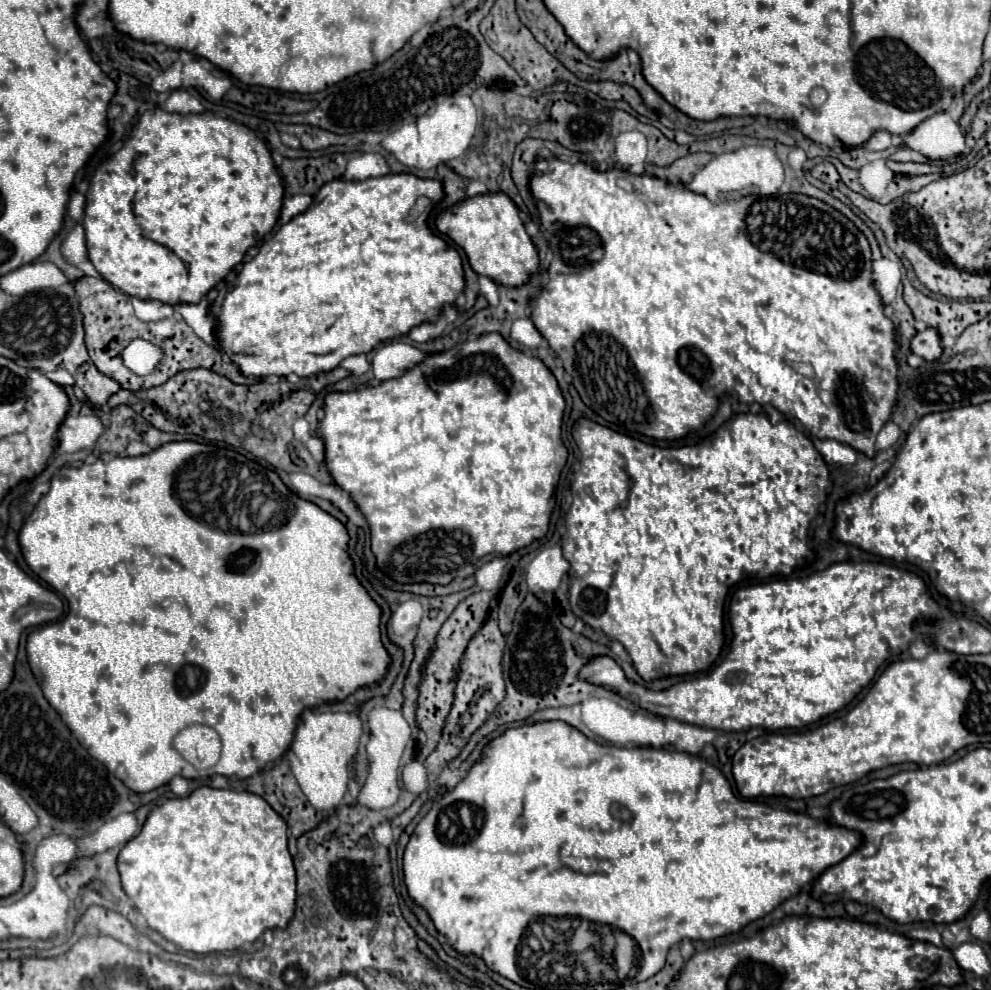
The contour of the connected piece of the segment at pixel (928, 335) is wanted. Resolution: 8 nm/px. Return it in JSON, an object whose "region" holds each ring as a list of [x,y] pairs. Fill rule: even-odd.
{"region":[[[930,327],[922,333],[916,333],[914,339],[912,339],[912,353],[924,357],[926,361],[940,359],[942,351],[944,351],[944,347],[942,347],[942,341],[940,341],[940,333],[932,331]]]}

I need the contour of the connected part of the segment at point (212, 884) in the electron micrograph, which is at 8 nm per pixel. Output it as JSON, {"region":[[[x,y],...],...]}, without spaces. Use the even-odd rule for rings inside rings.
{"region":[[[200,787],[194,793],[190,793],[184,799],[170,799],[164,805],[152,809],[148,815],[140,835],[130,839],[126,847],[118,855],[118,871],[122,877],[122,887],[128,893],[128,897],[134,901],[138,913],[142,913],[148,921],[148,925],[154,931],[160,931],[162,937],[176,943],[184,951],[194,953],[214,953],[214,951],[234,951],[242,947],[244,943],[254,943],[266,929],[284,929],[292,921],[292,915],[296,911],[296,869],[292,863],[292,855],[288,851],[288,825],[286,821],[260,797],[248,791],[232,791],[232,789],[212,789],[212,787]]]}

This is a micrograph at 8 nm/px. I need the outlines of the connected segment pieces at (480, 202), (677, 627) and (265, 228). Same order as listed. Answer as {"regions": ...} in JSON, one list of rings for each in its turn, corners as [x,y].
{"regions":[[[[504,193],[468,197],[436,217],[436,227],[460,245],[472,269],[504,287],[522,287],[538,273],[538,251],[528,237],[516,203]]],[[[752,413],[730,419],[716,431],[714,437],[694,447],[662,449],[638,439],[632,439],[628,435],[616,433],[588,419],[580,419],[576,425],[580,425],[574,431],[574,439],[580,449],[580,471],[574,475],[572,493],[578,493],[578,495],[574,495],[572,507],[566,515],[568,531],[562,537],[562,551],[566,561],[570,563],[570,607],[574,615],[582,619],[586,625],[590,625],[592,629],[602,629],[602,633],[606,633],[610,639],[620,641],[628,651],[628,655],[632,657],[632,663],[644,681],[654,681],[654,679],[672,677],[672,675],[690,675],[690,673],[710,669],[718,659],[718,655],[722,653],[722,647],[726,641],[724,603],[730,587],[734,587],[742,579],[760,575],[762,571],[766,579],[790,577],[794,569],[802,567],[812,555],[812,549],[808,547],[808,527],[818,513],[818,505],[826,501],[826,495],[828,495],[826,489],[830,485],[830,473],[822,455],[812,445],[810,437],[798,431],[792,423],[782,421],[778,425],[772,425],[768,417],[752,415]]],[[[157,107],[154,113],[144,113],[140,115],[138,125],[132,131],[132,139],[126,141],[126,145],[106,163],[100,165],[90,181],[90,189],[86,193],[86,209],[84,209],[84,231],[86,231],[86,245],[88,245],[88,259],[96,267],[96,271],[112,285],[124,291],[130,297],[138,299],[156,299],[162,303],[200,303],[204,295],[208,295],[210,289],[214,289],[220,281],[226,279],[226,275],[242,263],[246,251],[256,245],[258,235],[266,235],[274,229],[278,217],[280,217],[280,207],[284,201],[284,187],[282,179],[278,175],[278,169],[274,167],[274,161],[270,157],[270,151],[266,143],[256,137],[252,129],[248,129],[242,123],[230,121],[230,119],[220,119],[210,113],[200,113],[200,115],[178,115],[178,113],[168,113],[161,107]]]]}

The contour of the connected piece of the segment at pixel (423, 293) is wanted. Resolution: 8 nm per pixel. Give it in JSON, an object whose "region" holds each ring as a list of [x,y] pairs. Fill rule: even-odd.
{"region":[[[390,173],[384,177],[376,179],[364,179],[364,181],[346,181],[346,179],[332,179],[328,181],[314,197],[312,207],[296,215],[290,223],[282,225],[258,251],[258,255],[244,263],[242,271],[236,275],[234,283],[226,289],[224,285],[218,287],[218,299],[212,305],[212,313],[218,317],[218,337],[220,345],[226,351],[226,355],[240,367],[240,371],[248,377],[268,377],[268,375],[278,375],[284,377],[288,373],[296,373],[298,377],[310,377],[320,371],[332,371],[342,363],[342,359],[358,353],[370,353],[378,343],[390,341],[402,335],[408,335],[412,327],[418,327],[422,323],[436,323],[442,315],[444,305],[452,305],[458,295],[464,291],[466,281],[464,281],[464,269],[462,269],[462,259],[458,251],[446,243],[442,237],[438,237],[430,225],[428,225],[428,213],[422,213],[418,219],[412,223],[408,221],[410,209],[416,205],[418,197],[444,197],[444,187],[440,179],[420,179],[412,173]]]}

